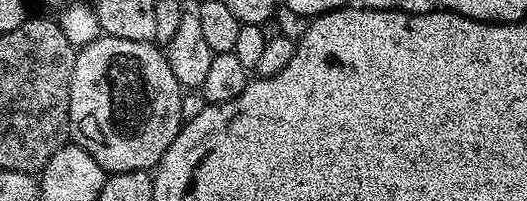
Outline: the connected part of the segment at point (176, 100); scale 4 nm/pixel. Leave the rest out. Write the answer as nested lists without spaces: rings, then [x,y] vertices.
[[[109,36],[91,38],[94,39],[91,42],[89,39],[74,56],[68,104],[69,141],[84,148],[84,152],[88,152],[88,156],[92,156],[92,160],[96,160],[107,175],[133,170],[153,171],[184,125],[184,87],[178,83],[176,76],[172,76],[165,53],[154,42],[120,40]]]

